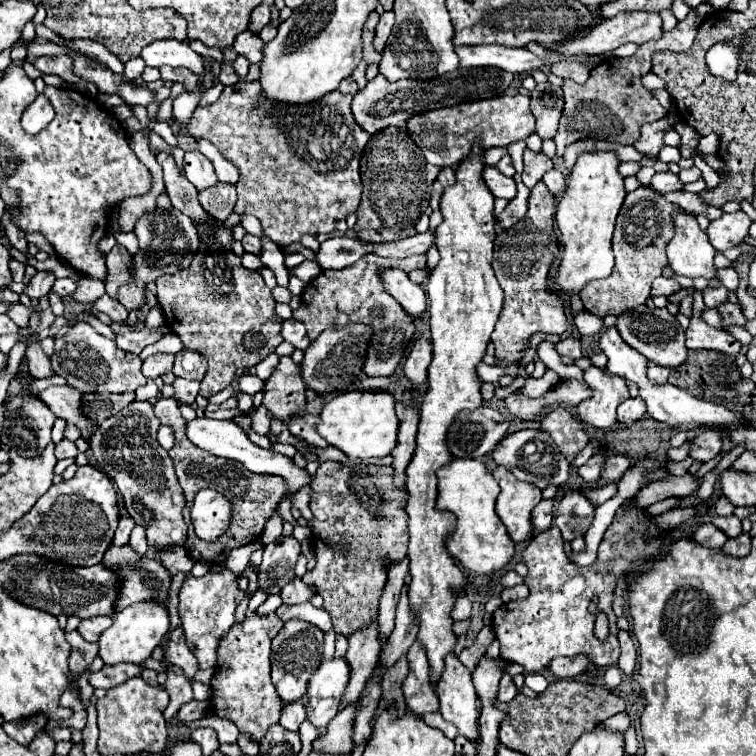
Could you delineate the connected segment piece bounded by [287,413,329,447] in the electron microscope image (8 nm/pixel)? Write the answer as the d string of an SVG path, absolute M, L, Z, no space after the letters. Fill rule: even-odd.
M301 413L299 417L293 417L291 421L287 421L287 429L291 431L291 435L307 441L309 445L315 445L315 447L327 447L329 443L323 441L323 437L317 433L315 429L315 421L319 417L317 415L309 415L309 413Z

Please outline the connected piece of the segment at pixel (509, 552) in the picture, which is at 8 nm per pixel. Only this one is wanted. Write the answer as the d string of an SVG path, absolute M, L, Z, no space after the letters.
M453 459L437 471L437 509L455 515L455 533L445 539L447 551L465 569L477 573L493 573L509 563L513 557L513 541L507 535L501 519L495 515L495 499L499 485L477 459Z

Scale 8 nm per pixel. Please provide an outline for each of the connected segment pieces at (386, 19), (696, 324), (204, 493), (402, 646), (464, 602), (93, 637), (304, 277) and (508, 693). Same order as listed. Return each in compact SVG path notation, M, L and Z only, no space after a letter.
M385 11L385 13L381 15L381 21L379 21L379 25L377 25L375 39L373 39L373 45L375 45L375 49L377 49L379 53L385 49L385 43L387 43L387 37L389 37L393 25L395 25L395 15L393 15L393 11Z
M695 291L693 293L693 317L691 317L689 329L685 331L687 347L689 349L713 349L713 351L729 355L731 359L737 359L737 355L741 351L741 343L729 331L715 329L711 325L707 325L701 319L703 309L705 309L703 295L699 291Z
M201 489L191 507L191 521L199 539L215 541L229 527L231 505L221 493Z
M403 585L401 601L397 605L397 619L395 619L395 631L389 637L389 645L383 649L381 663L383 671L389 669L401 655L407 653L407 649L413 645L419 633L419 621L415 621L415 613L409 603L409 587Z
M463 595L457 603L455 603L455 607L453 607L453 611L451 611L451 619L453 621L465 621L465 619L469 619L471 617L471 601L467 599L467 595Z
M91 617L91 619L83 619L81 625L79 625L79 633L85 641L93 641L97 643L99 641L99 635L111 627L113 623L113 617Z
M303 263L303 265L298 265L297 267L291 269L289 271L291 275L297 276L299 279L301 279L304 283L309 283L313 277L317 277L317 273L319 273L319 267L313 267L311 263Z
M503 673L503 679L499 683L499 691L497 691L497 699L503 701L503 703L509 703L511 699L515 699L517 695L517 689L515 689L515 683L511 679L509 673Z

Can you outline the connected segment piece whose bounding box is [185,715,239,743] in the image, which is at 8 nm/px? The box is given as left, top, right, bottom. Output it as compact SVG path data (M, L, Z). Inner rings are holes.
M215 715L201 719L197 723L185 723L185 727L189 731L193 731L197 727L211 727L217 731L217 737L221 743L237 743L237 737L239 737L239 729L233 721L227 721L225 717L215 717Z

